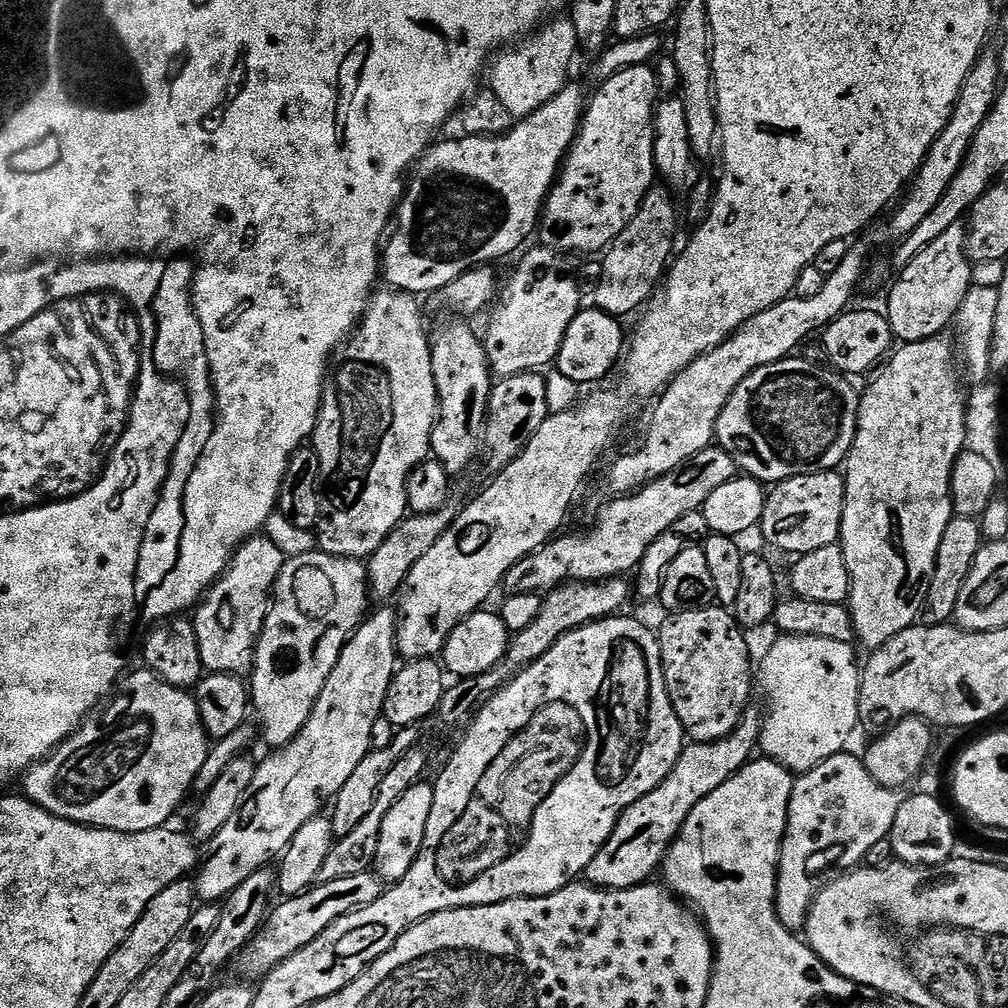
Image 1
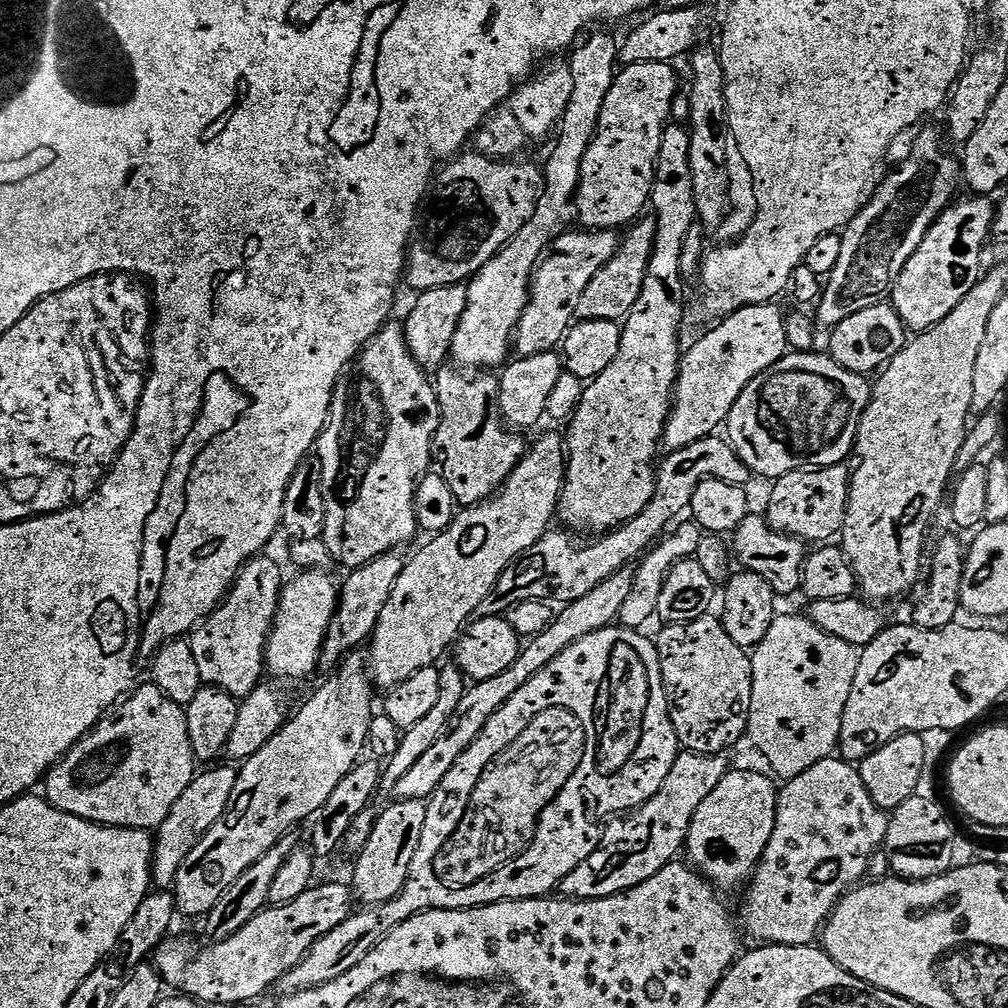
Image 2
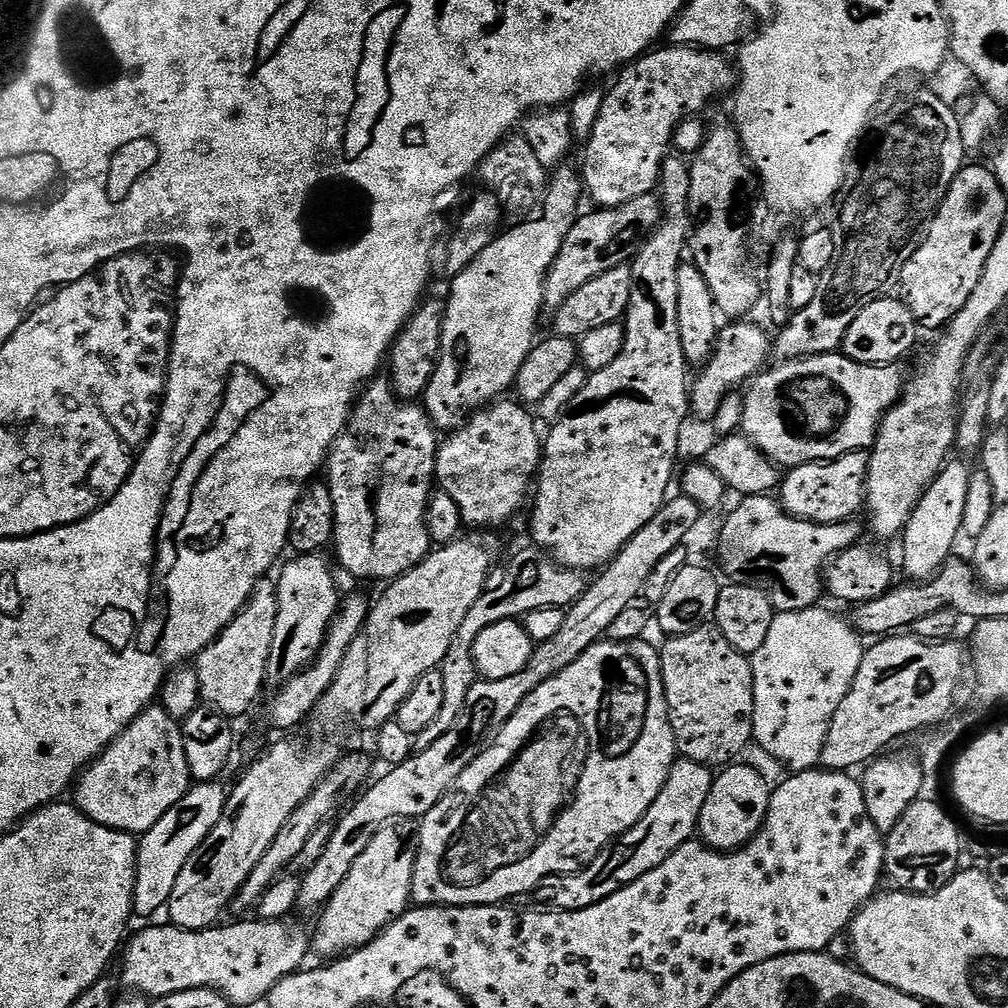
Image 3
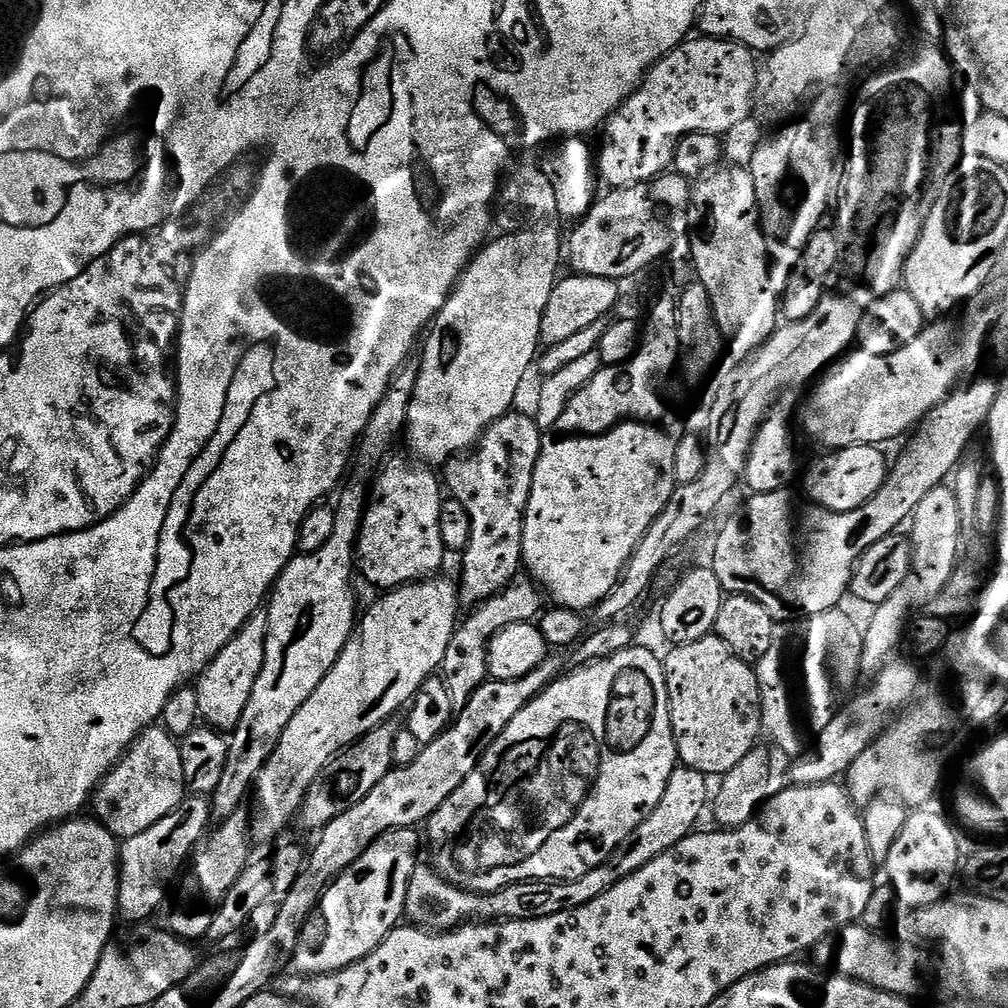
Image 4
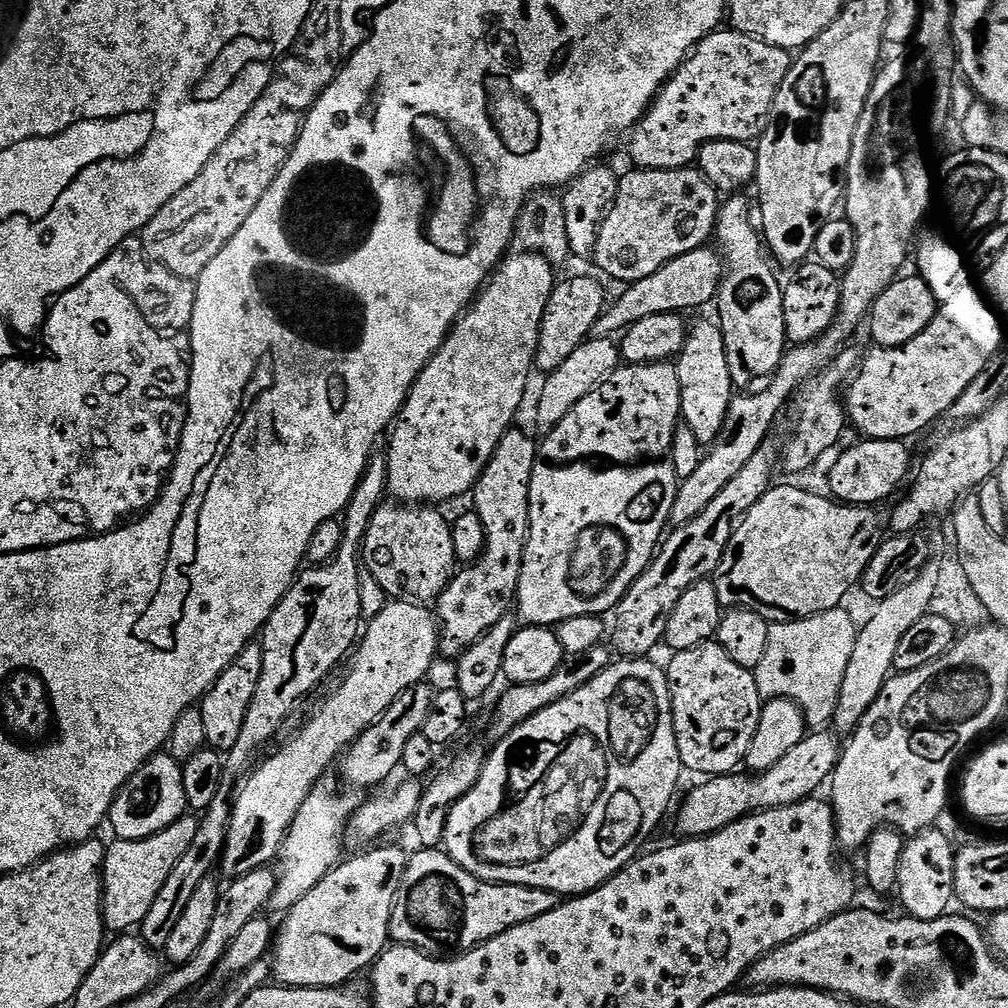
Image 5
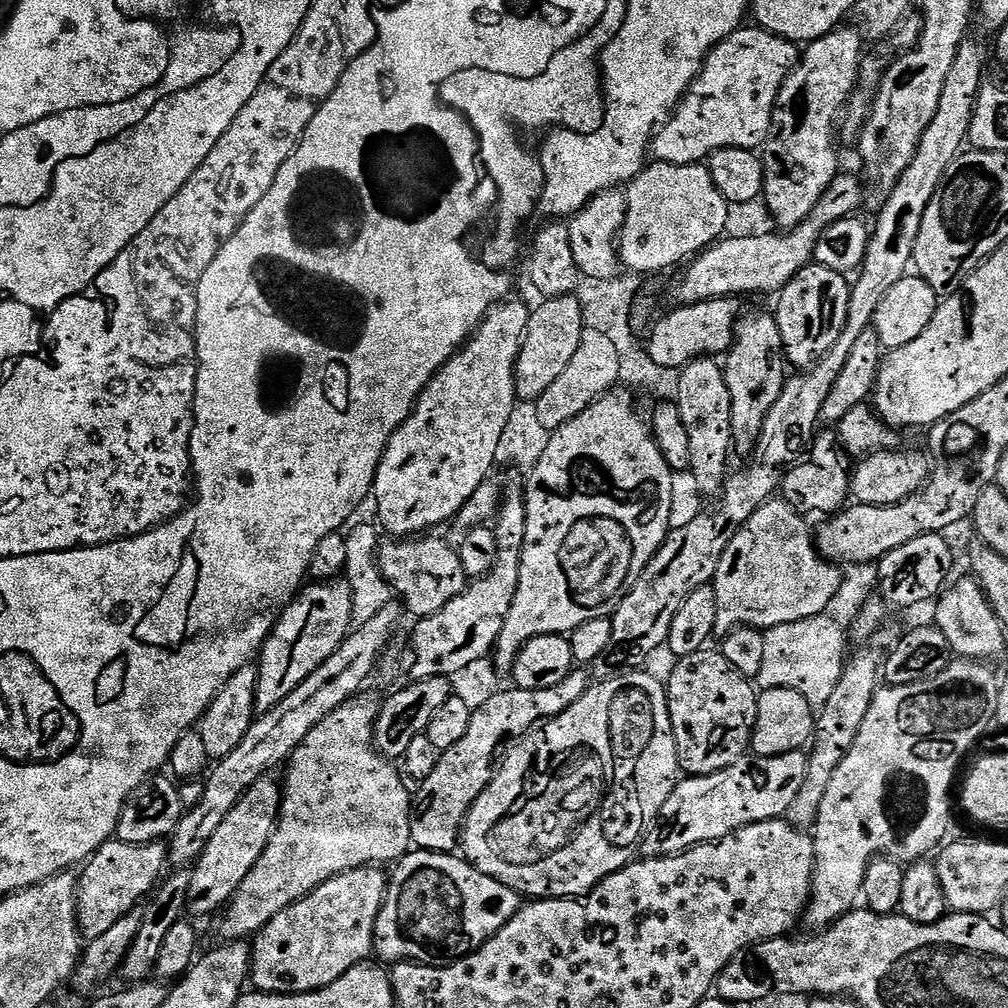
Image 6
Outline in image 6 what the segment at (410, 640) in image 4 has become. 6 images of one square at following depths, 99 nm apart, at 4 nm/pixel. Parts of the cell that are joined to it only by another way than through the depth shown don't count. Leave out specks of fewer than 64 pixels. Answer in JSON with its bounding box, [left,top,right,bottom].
[188,778,282,916]

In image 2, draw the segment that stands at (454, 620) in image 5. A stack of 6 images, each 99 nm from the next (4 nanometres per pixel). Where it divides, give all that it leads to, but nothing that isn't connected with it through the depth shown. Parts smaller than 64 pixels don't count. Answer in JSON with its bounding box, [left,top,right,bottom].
[432,366,523,505]

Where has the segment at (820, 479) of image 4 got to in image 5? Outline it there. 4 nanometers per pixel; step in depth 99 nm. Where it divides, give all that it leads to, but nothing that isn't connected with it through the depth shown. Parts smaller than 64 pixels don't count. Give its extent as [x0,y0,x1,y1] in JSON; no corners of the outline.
[827,440,908,506]

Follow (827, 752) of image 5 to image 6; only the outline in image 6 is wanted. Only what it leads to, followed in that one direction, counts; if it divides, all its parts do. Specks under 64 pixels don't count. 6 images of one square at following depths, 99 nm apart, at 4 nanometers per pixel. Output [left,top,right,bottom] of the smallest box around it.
[643,750,809,858]

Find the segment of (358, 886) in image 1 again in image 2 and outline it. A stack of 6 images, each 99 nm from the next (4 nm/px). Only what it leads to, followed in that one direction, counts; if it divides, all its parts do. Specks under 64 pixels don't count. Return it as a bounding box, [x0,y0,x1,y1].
[154,883,354,1005]

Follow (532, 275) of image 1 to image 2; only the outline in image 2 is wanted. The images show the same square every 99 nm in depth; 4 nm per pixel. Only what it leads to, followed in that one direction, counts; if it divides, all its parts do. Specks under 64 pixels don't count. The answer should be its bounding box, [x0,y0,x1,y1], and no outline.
[514,230,621,356]

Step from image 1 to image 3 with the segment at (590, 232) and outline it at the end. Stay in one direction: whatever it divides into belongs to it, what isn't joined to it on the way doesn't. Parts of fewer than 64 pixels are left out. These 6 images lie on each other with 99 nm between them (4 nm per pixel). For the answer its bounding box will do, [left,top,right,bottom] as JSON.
[582,47,734,208]

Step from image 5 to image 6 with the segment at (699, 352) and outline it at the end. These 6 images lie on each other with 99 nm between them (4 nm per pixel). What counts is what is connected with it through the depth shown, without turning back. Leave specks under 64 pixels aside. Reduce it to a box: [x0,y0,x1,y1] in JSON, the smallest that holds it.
[676,357,732,497]

